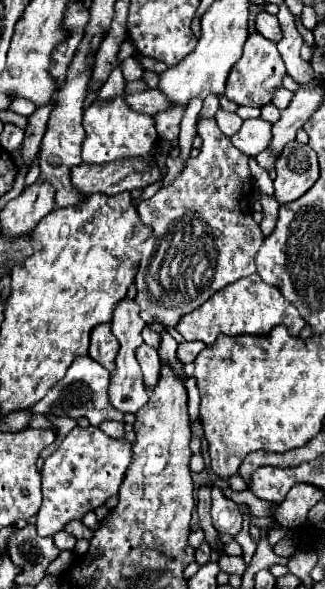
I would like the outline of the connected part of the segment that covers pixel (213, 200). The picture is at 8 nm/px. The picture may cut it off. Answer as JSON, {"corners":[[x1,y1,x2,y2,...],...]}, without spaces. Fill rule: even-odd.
{"corners":[[202,119,198,123,198,135,204,141,200,155,188,159,184,171,170,187,160,189,150,201,138,203,140,221,152,227,152,235,146,239,144,247,140,247,142,257,136,273,136,301,140,305,140,315,148,325,160,323,164,327,174,327,182,315,198,309,228,283,256,273,254,257,264,241,264,235,258,223,254,223,252,211,246,211,252,191,248,157,218,129,216,119]]}

